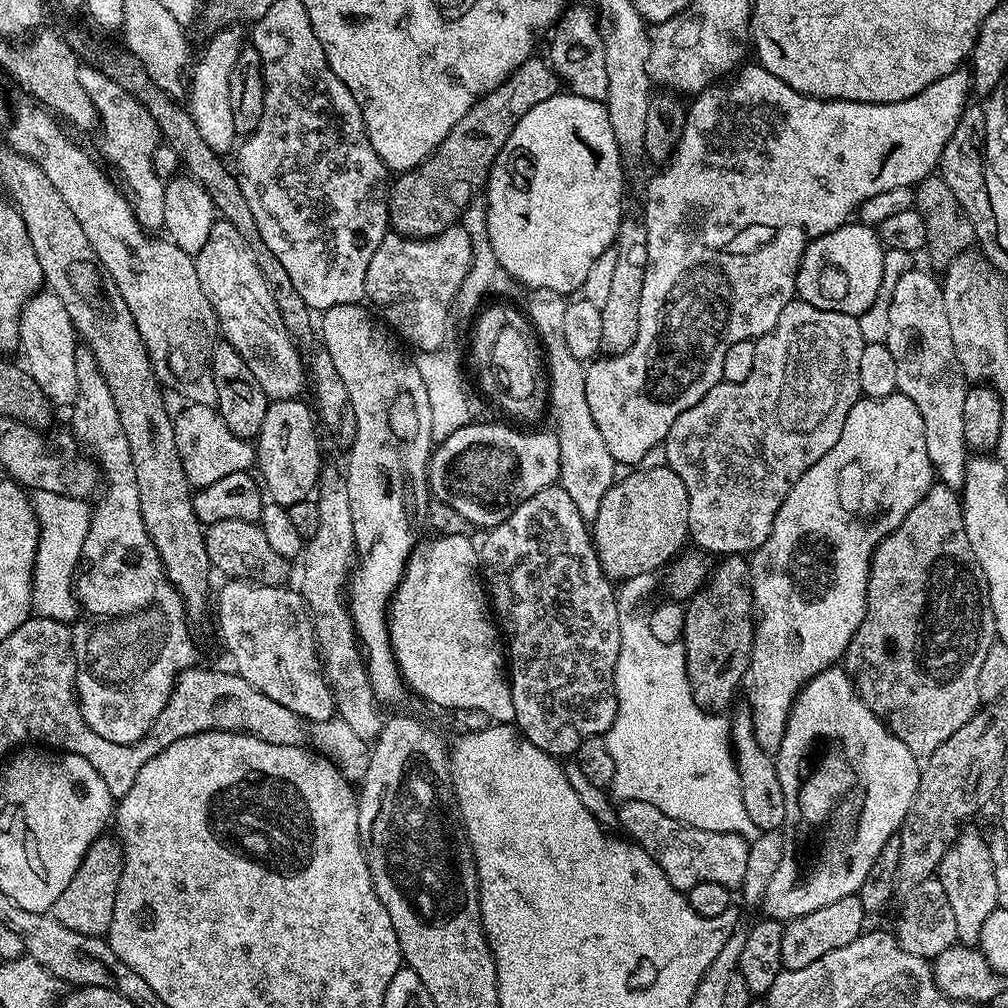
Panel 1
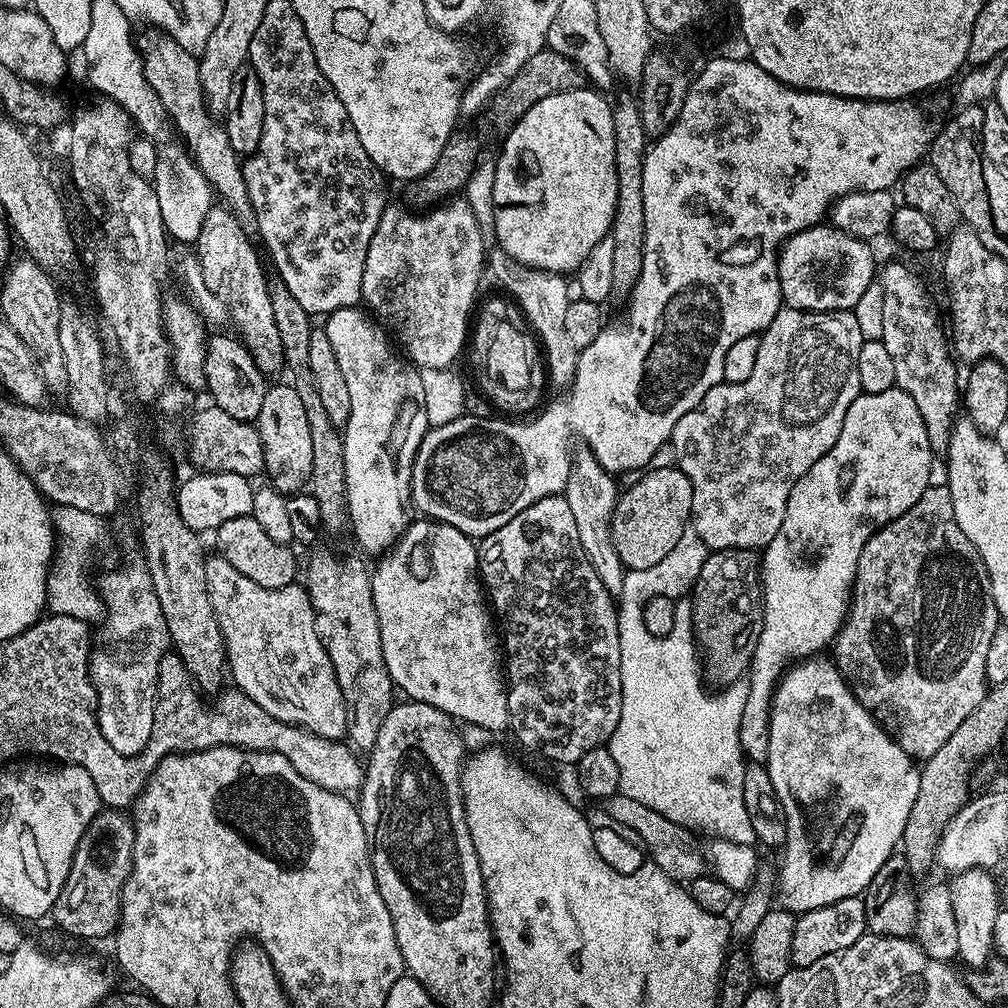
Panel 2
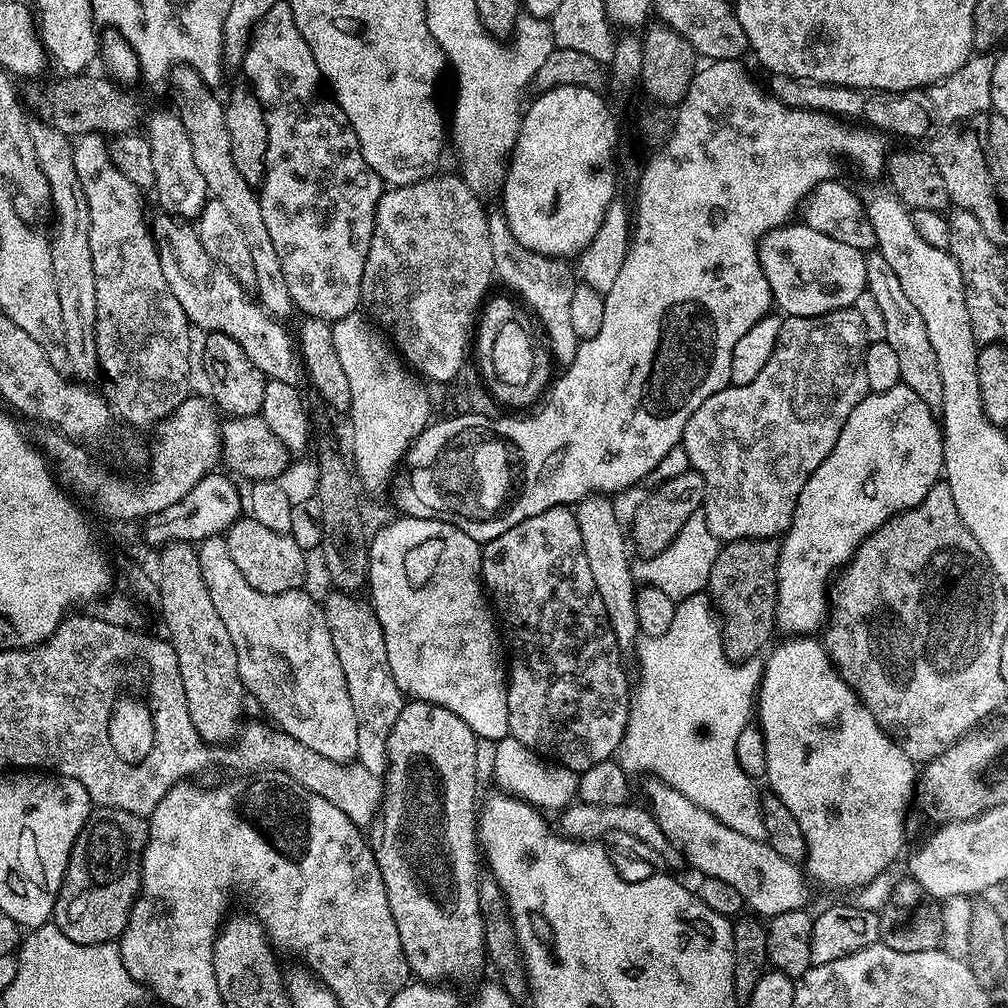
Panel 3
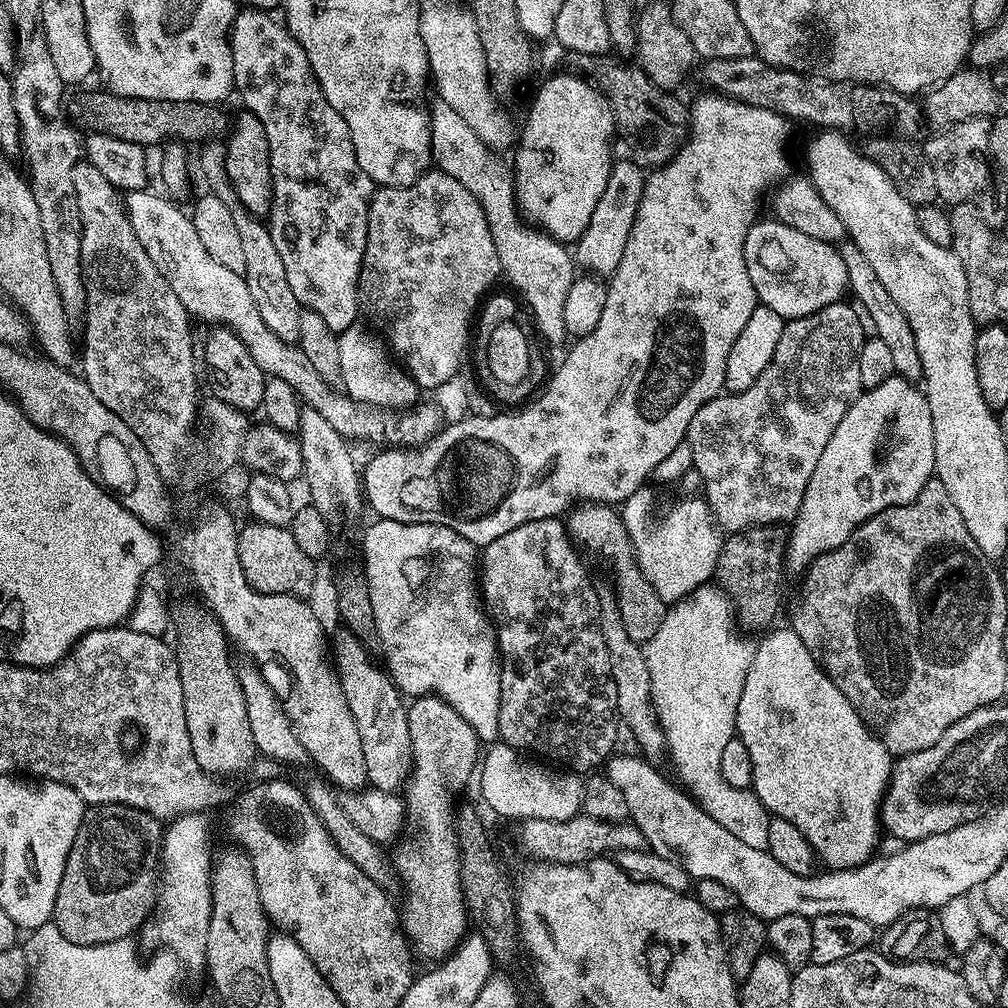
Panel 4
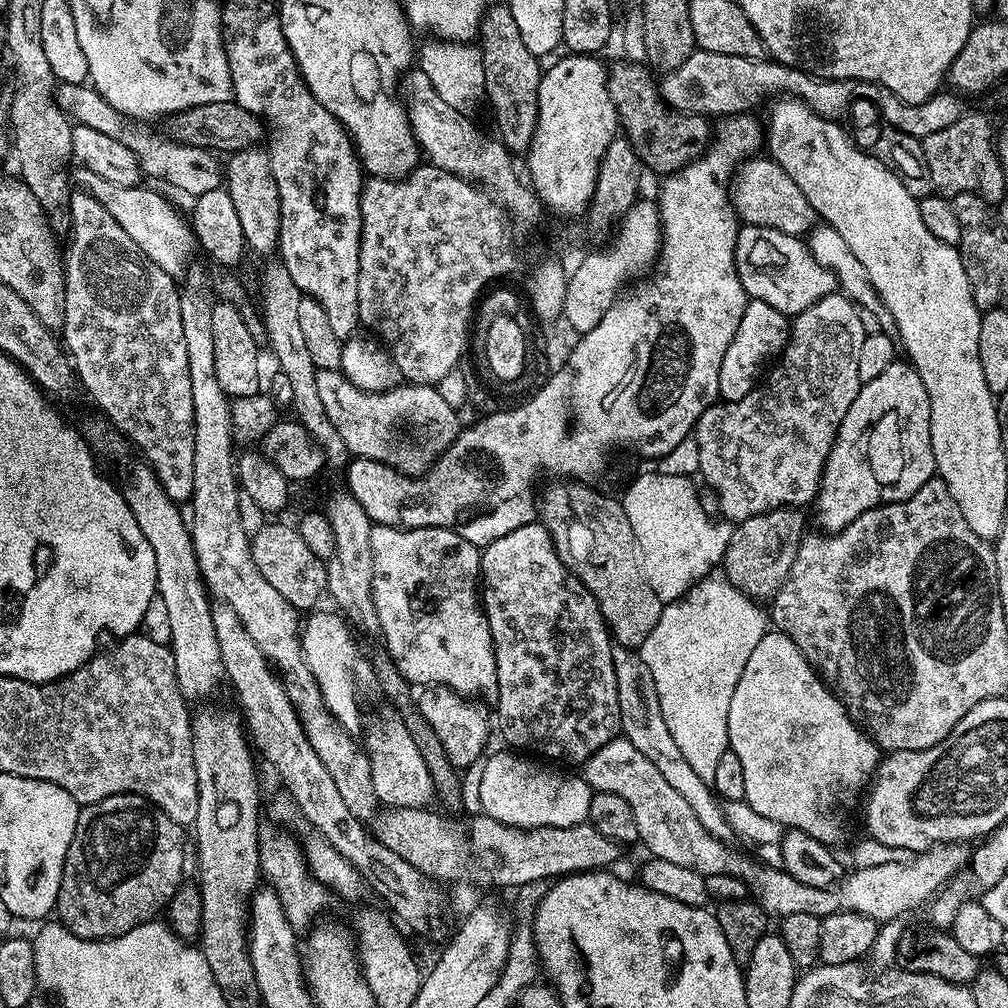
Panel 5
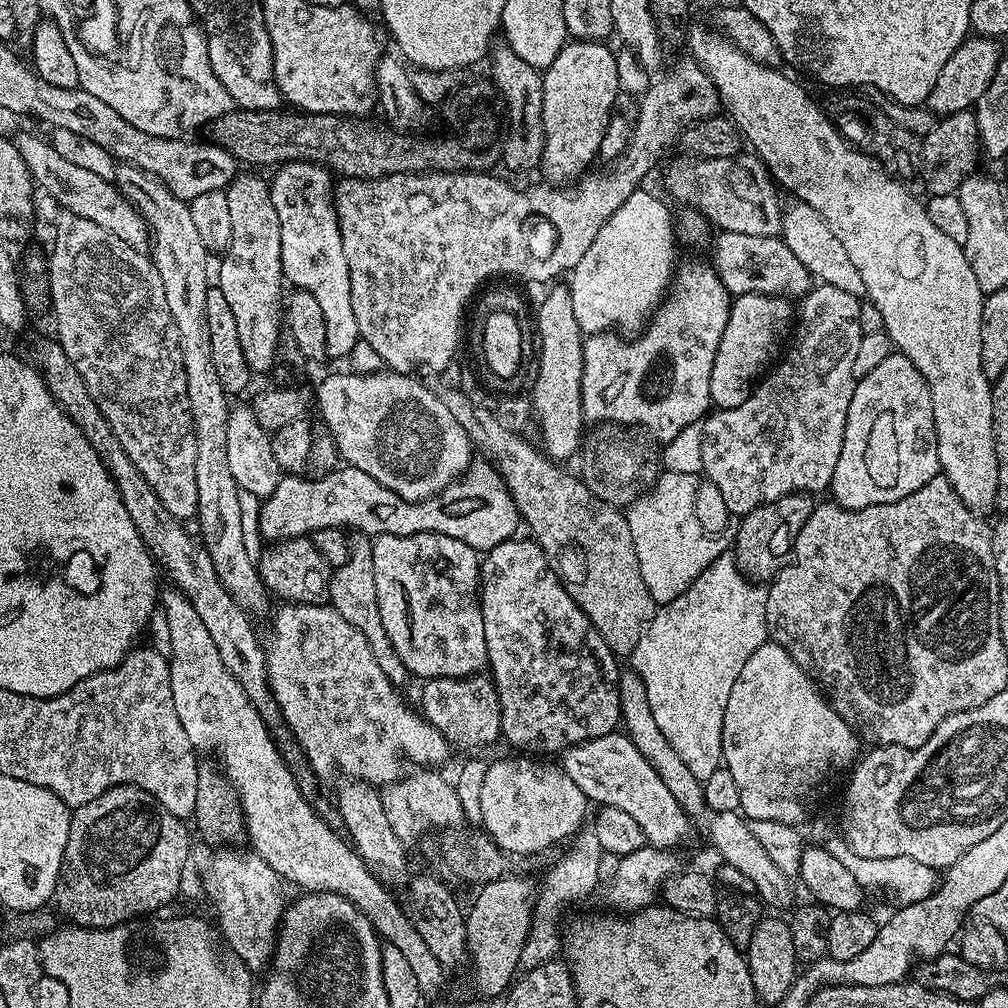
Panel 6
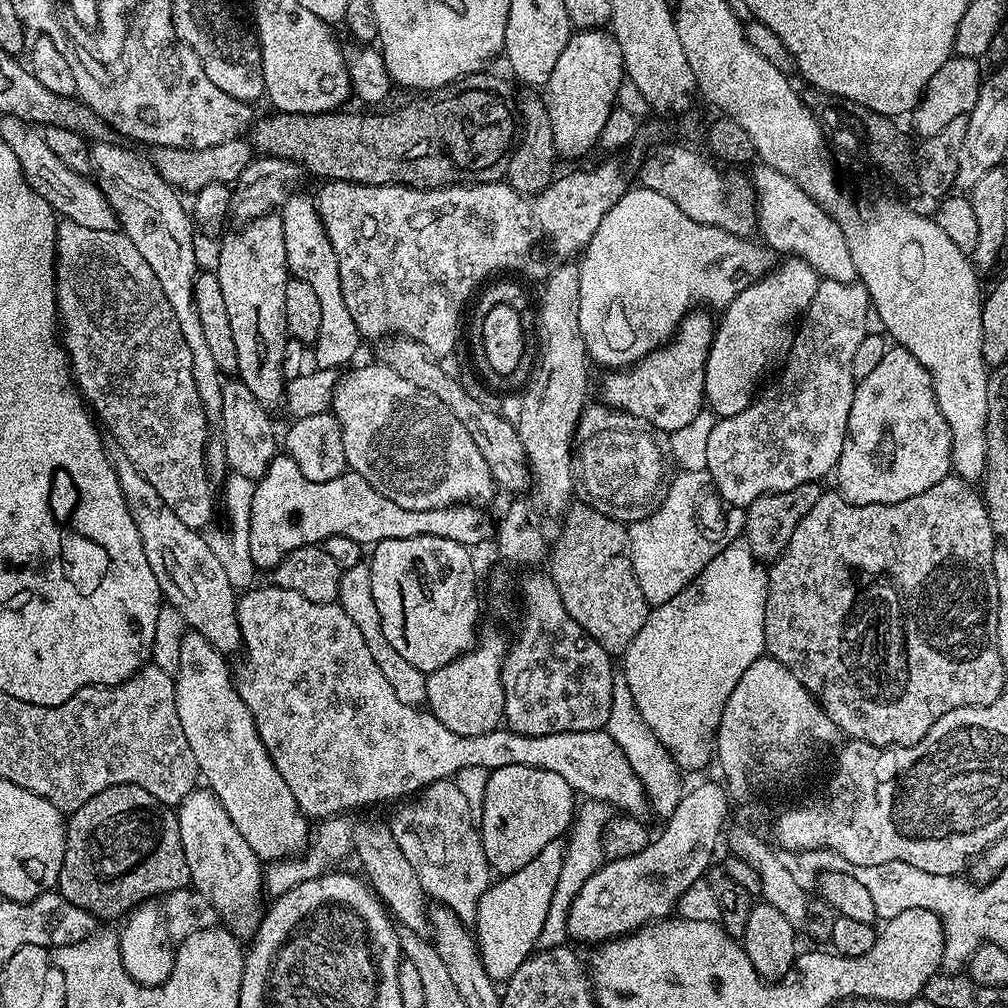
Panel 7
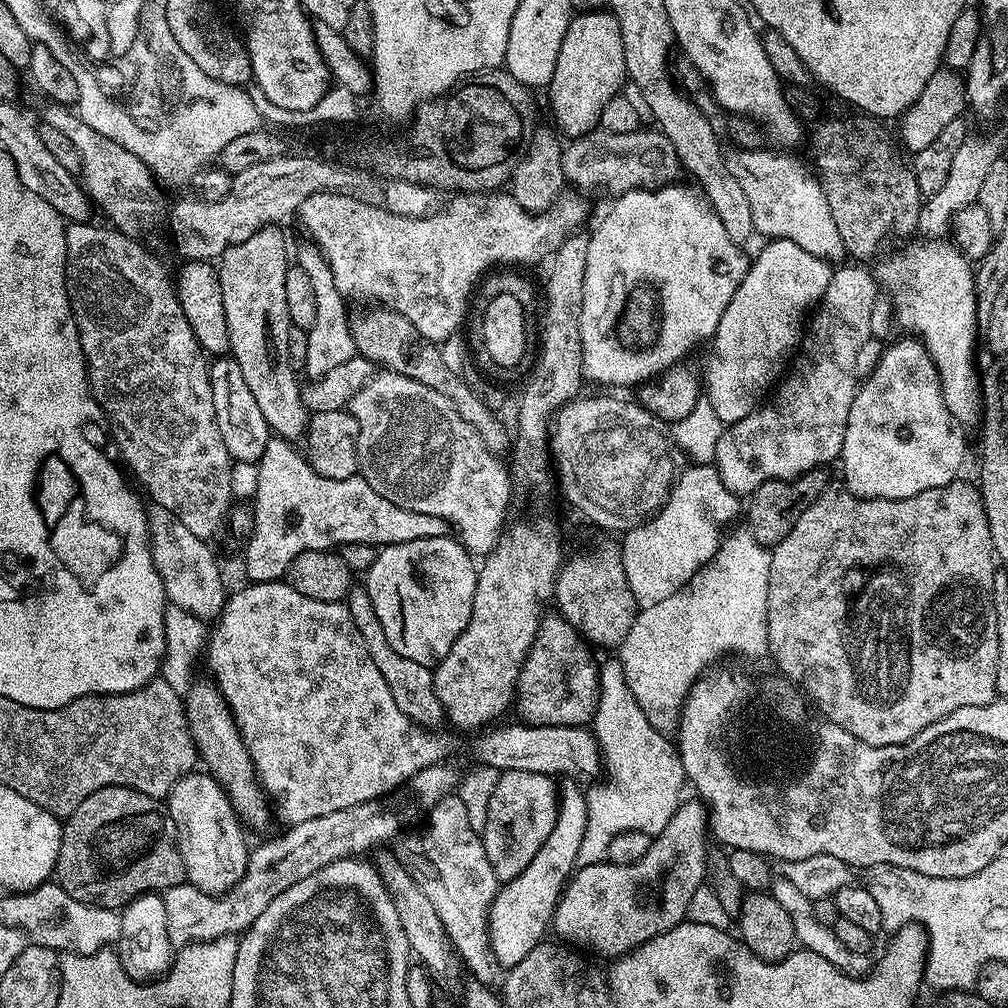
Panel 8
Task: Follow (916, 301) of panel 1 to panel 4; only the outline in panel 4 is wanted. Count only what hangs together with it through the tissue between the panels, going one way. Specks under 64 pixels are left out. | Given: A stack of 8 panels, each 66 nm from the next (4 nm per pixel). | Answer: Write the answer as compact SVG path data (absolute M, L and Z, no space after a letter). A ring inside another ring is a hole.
M844 242L839 245L842 262L846 262L846 274L848 275L848 287L851 295L856 295L861 300L862 308L867 311L877 327L876 336L886 347L894 358L896 367L895 375L903 376L906 380L919 381L924 375L922 370L922 358L918 358L918 346L914 346L914 334L910 330L910 322L906 322L906 314L898 310L898 302L886 294L886 286L876 280L874 270L866 262L866 258L858 250L858 246L851 242Z

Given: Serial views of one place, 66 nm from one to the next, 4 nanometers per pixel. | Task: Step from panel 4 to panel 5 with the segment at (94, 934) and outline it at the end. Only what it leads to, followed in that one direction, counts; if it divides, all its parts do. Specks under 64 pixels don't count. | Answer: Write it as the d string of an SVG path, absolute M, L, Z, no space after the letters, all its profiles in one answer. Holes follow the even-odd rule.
M133 792L114 794L110 798L102 798L102 802L85 804L81 807L78 814L78 826L74 826L74 838L70 838L70 846L66 850L66 862L62 870L62 882L58 886L58 898L56 899L54 909L59 923L63 924L65 928L70 929L78 938L82 938L83 940L109 940L115 936L126 934L130 930L134 930L134 926L145 924L148 920L157 919L167 909L168 905L172 903L172 899L176 897L177 892L180 891L182 887L180 879L184 876L185 829L181 825L175 824L165 812L156 810L153 811L154 814L151 816L147 812L147 810L149 811L148 807L148 800L141 796L135 796Z

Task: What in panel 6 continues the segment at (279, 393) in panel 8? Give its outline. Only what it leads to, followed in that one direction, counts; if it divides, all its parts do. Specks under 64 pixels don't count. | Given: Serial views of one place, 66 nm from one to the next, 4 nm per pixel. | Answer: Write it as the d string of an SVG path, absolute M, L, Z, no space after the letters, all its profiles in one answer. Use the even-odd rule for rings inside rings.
M241 171L228 183L226 189L226 202L230 206L230 223L232 223L233 231L227 249L222 256L224 261L220 264L220 280L218 280L218 287L222 290L222 294L226 294L226 303L234 313L234 326L238 326L238 342L242 342L242 354L246 354L246 362L252 367L253 373L260 374L260 372L264 372L264 374L268 374L271 373L273 365L277 363L278 349L282 339L282 292L280 296L280 287L285 287L286 284L284 271L282 270L282 226L278 226L278 210L274 210L274 202L270 195L269 181L265 179L265 177L263 180L262 177L255 176L252 172L255 171Z

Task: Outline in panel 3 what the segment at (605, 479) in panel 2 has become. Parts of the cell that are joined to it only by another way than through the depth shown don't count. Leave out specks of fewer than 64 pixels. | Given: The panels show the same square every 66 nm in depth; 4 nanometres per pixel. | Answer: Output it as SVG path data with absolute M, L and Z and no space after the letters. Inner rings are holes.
M593 494L587 496L586 499L575 505L576 521L580 527L582 534L582 546L586 550L586 562L590 562L590 574L594 574L594 586L598 586L598 594L602 598L602 606L606 606L606 614L608 621L614 632L616 646L621 650L627 650L633 647L634 641L637 639L639 628L636 622L636 593L637 585L634 582L634 572L632 576L632 564L628 561L628 548L626 543L626 532L620 529L620 520L616 517L616 508L611 504L609 497L604 494Z

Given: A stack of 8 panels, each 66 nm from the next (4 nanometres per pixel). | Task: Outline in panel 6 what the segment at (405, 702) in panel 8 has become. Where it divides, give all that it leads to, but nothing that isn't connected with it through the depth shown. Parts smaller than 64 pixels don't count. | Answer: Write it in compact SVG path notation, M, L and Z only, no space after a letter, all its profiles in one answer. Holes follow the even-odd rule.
M353 531L348 536L349 557L342 566L332 568L332 577L328 579L328 599L327 603L370 642L370 651L374 654L374 659L378 661L378 666L382 666L382 674L390 678L390 682L395 686L402 686L410 680L408 667L398 658L390 638L386 634L386 626L382 626L382 614L378 610L378 586L374 586L374 550L372 540L365 536L363 532Z

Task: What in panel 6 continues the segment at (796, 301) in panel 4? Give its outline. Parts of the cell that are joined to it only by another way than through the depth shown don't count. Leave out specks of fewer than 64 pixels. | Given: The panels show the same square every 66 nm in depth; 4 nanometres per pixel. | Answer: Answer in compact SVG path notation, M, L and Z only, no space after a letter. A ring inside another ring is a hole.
M720 232L716 240L716 260L714 267L720 281L733 297L746 294L766 294L767 296L803 297L813 287L814 277L798 258L786 250L780 252L760 252L761 237L734 236L731 232Z

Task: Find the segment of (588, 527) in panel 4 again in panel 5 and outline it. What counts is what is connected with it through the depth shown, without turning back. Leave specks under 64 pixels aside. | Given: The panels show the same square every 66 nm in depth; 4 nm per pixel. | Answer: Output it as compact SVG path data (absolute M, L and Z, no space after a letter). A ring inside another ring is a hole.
M567 478L561 479L559 482L552 482L548 489L544 492L544 497L538 500L538 516L544 525L544 529L550 534L550 538L556 543L556 553L562 562L568 568L573 576L577 576L584 583L586 591L593 596L600 607L600 614L604 619L604 625L608 627L608 631L615 643L621 648L631 648L639 650L646 642L646 638L650 638L650 630L654 630L654 626L658 626L658 618L662 614L665 601L658 598L658 594L654 594L654 590L650 590L650 586L644 577L644 569L640 559L640 552L636 548L636 539L634 538L634 530L630 530L630 518L626 518L626 510L623 503L619 499L616 500L612 496L607 496L604 492L599 492L596 486L588 482L577 482Z

